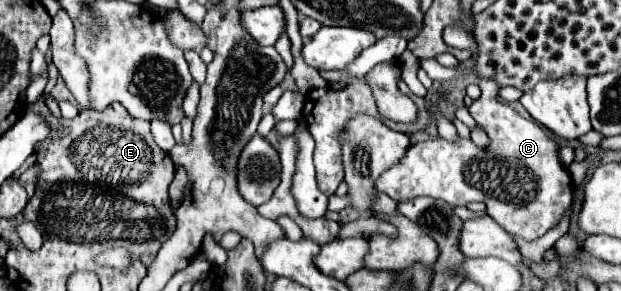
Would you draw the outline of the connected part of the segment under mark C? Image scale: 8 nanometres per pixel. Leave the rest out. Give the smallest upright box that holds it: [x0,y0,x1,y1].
[376,80,572,240]

